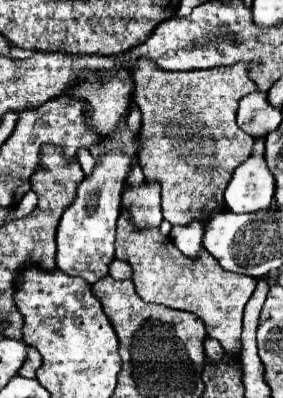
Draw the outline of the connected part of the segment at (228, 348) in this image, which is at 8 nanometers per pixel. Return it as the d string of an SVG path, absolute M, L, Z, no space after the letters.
M122 213L118 219L116 259L130 263L132 283L144 301L162 303L166 307L198 315L206 325L208 337L220 341L226 353L240 353L242 311L256 289L254 277L222 269L208 251L202 251L198 259L188 259L176 249L170 237L162 237L158 229L134 229L126 213Z

